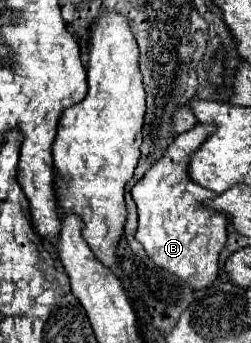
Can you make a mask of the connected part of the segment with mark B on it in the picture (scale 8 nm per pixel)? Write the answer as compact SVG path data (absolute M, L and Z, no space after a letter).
M198 123L194 129L178 135L164 157L156 161L144 179L132 187L132 199L138 207L136 241L144 247L156 267L190 283L192 289L204 289L218 279L218 255L226 245L228 217L204 207L202 203L216 195L188 177L190 153L198 149L212 131L214 127Z

